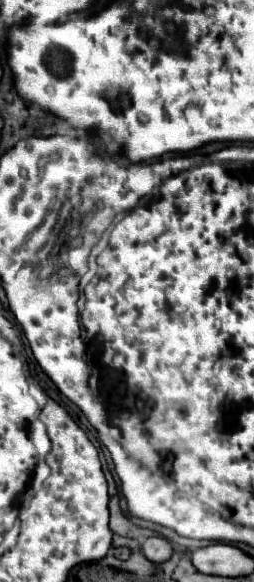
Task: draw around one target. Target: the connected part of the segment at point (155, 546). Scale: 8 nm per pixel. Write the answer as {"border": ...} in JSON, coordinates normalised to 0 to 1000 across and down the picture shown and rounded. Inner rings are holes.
{"border":[[[579,924],[579,948],[571,948],[571,959],[594,962],[594,966],[657,966],[665,959],[681,955],[681,938],[650,928],[650,924]]]}

